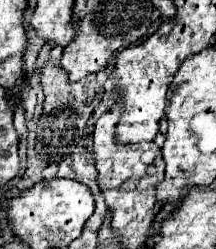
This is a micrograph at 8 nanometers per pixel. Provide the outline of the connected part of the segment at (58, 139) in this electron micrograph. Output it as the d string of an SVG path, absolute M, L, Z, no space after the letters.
M46 62L42 68L42 88L46 100L44 100L44 114L36 130L36 152L42 156L44 162L52 164L72 154L72 148L84 136L88 118L92 116L94 108L100 104L104 96L104 86L98 82L96 74L90 74L88 78L82 78L78 82L70 82L62 66L56 66L54 62Z

